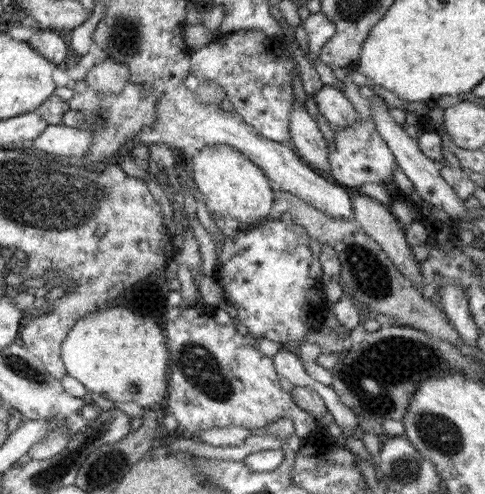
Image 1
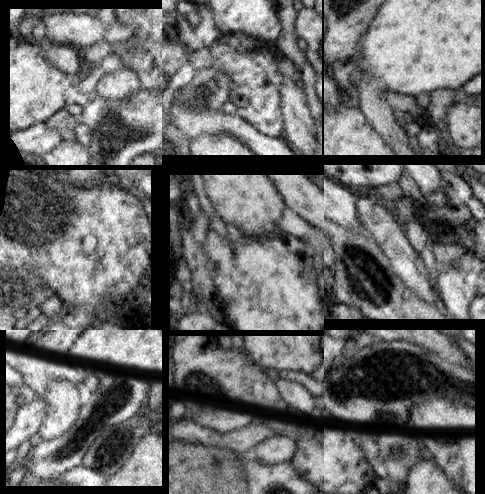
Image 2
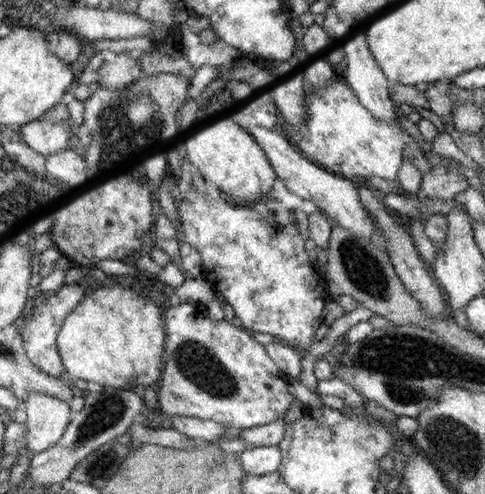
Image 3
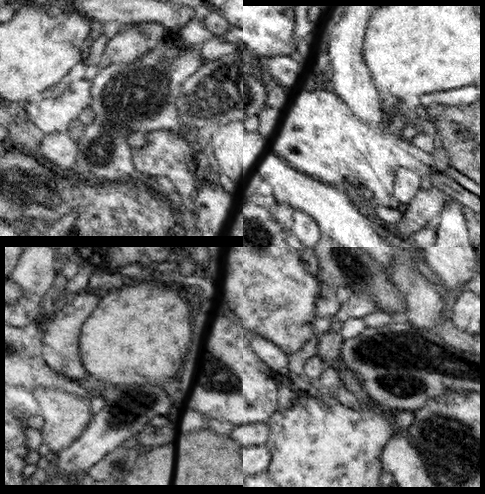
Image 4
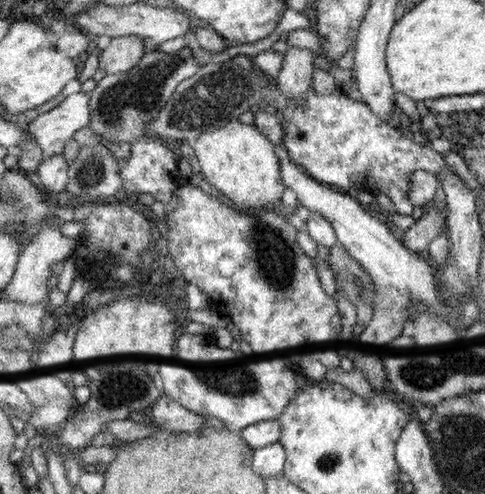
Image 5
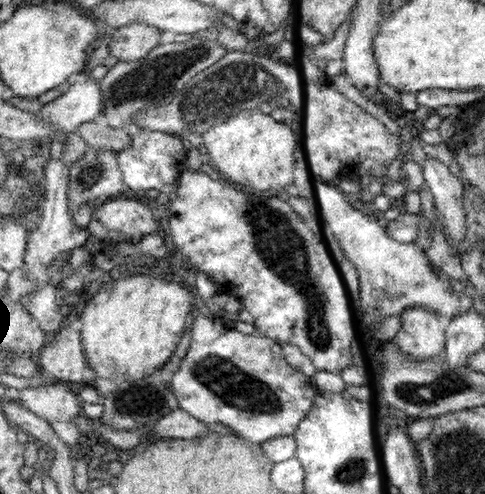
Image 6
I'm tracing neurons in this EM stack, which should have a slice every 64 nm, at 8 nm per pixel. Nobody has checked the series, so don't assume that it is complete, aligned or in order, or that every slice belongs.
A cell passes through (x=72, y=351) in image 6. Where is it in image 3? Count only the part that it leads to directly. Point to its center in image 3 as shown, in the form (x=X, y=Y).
(x=41, y=334)

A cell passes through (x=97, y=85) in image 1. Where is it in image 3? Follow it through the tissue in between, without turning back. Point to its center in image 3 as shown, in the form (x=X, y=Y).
(x=126, y=70)

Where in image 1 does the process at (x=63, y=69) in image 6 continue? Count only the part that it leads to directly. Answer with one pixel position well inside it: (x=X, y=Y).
(x=6, y=78)

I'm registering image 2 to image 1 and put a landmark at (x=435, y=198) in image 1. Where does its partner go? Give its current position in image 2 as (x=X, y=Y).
(x=433, y=198)

